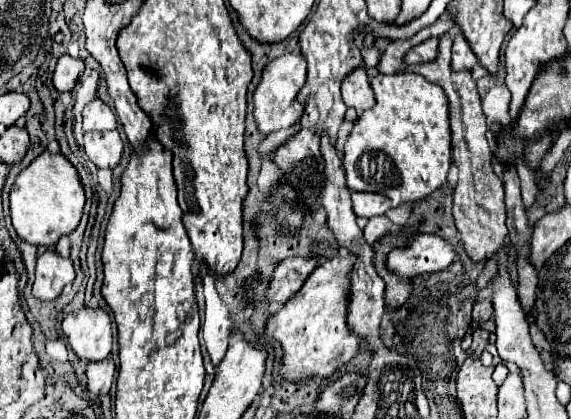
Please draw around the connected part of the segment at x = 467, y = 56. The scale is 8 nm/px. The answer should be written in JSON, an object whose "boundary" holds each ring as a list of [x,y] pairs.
{"boundary":[[[454,30],[452,40],[454,40],[454,44],[452,44],[452,70],[454,70],[454,72],[472,70],[474,64],[478,62],[478,58],[476,58],[474,52],[470,50],[466,38],[460,36],[458,30]]]}

